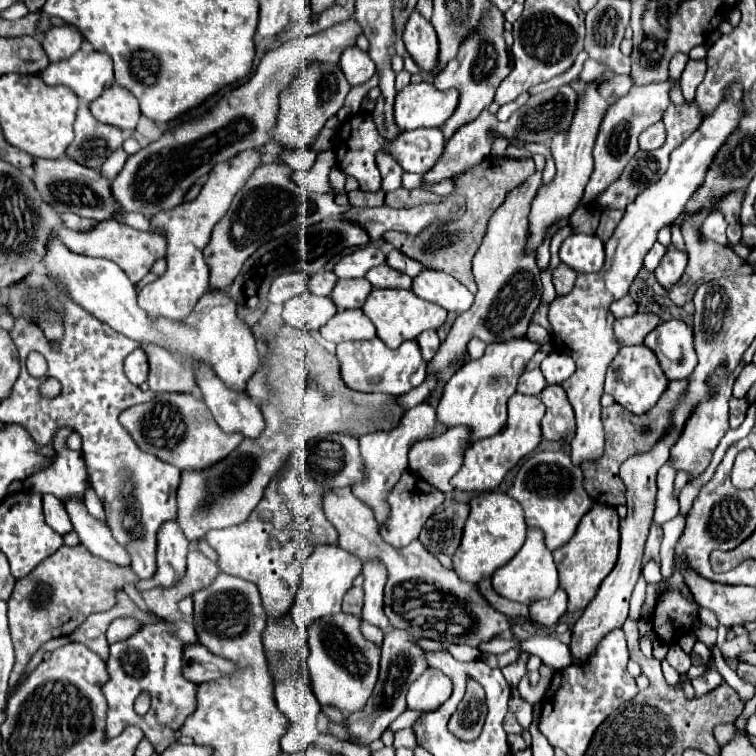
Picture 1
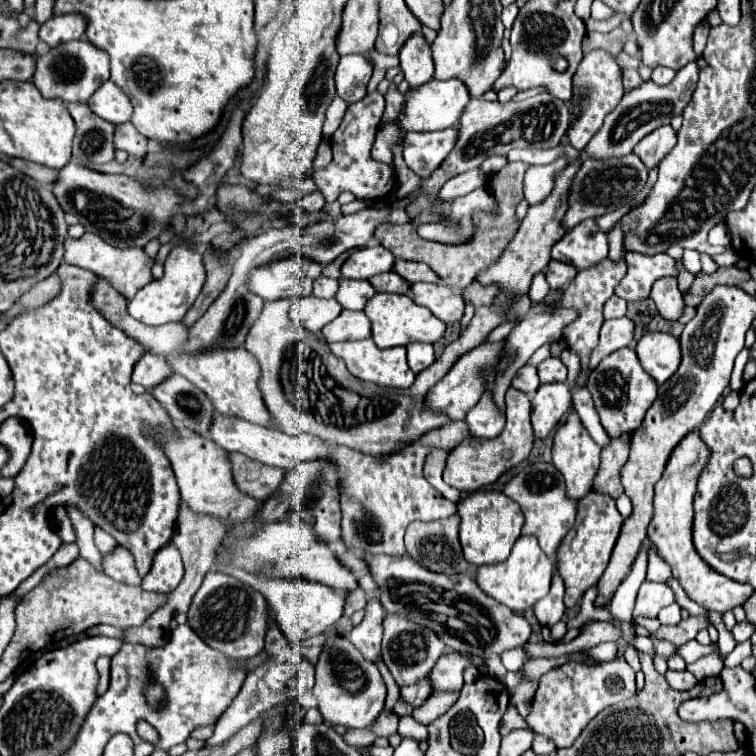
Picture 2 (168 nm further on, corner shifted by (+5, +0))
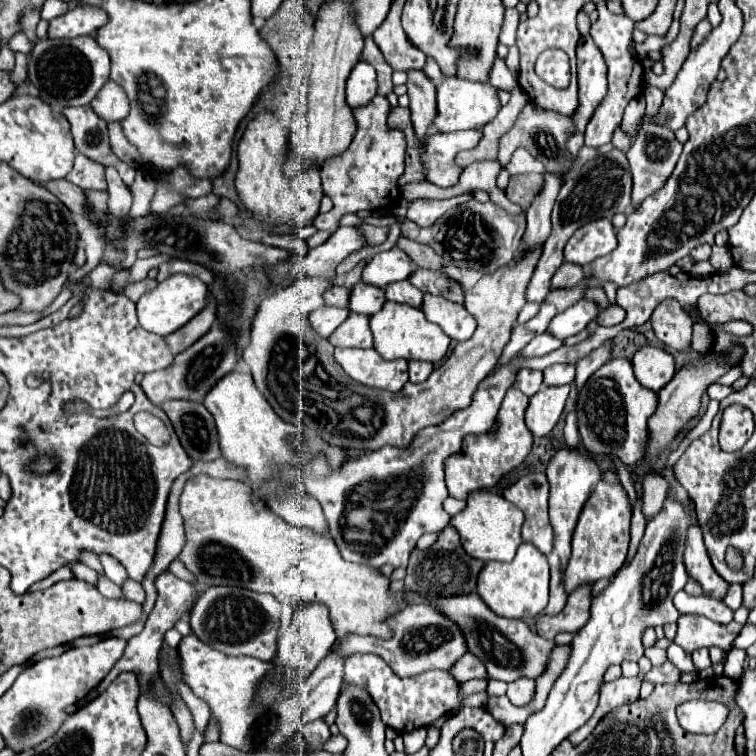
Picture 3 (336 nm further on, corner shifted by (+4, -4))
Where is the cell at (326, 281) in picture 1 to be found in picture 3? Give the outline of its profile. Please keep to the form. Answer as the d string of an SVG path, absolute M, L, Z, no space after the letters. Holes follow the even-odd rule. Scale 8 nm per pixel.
M330 286L324 294L324 302L328 304L328 306L340 306L340 308L346 308L348 306L348 296L350 296L350 292L348 292L348 288L342 288L342 286Z

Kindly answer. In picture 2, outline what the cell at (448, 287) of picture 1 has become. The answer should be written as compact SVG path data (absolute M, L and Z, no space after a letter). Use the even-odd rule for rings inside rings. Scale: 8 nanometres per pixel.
M417 282L413 284L411 294L417 304L429 308L441 322L445 324L461 322L465 312L465 300L461 294L457 294L449 286Z

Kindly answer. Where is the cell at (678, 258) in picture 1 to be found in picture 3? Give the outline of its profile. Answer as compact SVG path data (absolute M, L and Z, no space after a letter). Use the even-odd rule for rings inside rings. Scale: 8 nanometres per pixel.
M662 300L650 318L658 340L674 350L684 350L690 346L692 318L688 318L678 300Z

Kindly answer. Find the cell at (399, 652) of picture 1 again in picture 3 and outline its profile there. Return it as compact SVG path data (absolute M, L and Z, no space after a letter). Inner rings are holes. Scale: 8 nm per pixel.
M430 604L406 606L396 616L390 616L386 624L392 630L392 638L384 640L384 638L374 638L374 636L350 634L344 638L344 642L342 640L334 642L332 652L350 656L358 652L358 642L364 642L364 652L382 656L386 664L394 670L394 674L400 678L416 676L426 670L448 670L454 664L454 660L458 660L466 652L464 638L460 638L460 630L456 628L456 624L452 624L452 620L444 620L444 616L440 616L440 612L436 612L436 608L432 608Z

